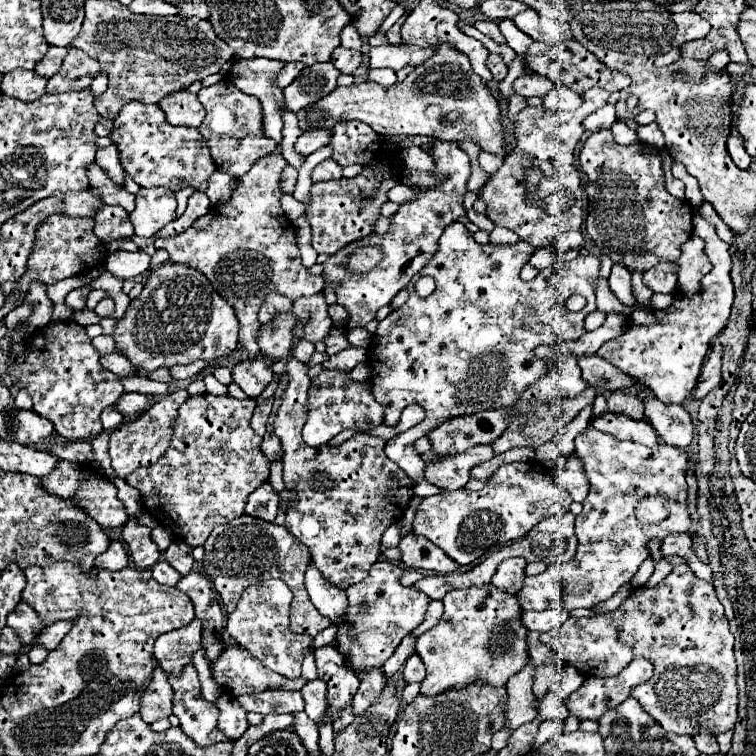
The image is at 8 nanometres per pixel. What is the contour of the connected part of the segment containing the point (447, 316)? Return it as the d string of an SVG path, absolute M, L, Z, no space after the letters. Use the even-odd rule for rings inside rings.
M452 222L438 242L438 252L420 270L420 276L432 276L436 280L436 290L428 298L420 298L414 290L414 280L408 284L410 298L398 310L392 310L380 324L372 338L372 348L368 350L370 362L370 380L372 394L376 402L384 406L384 422L396 426L402 410L416 402L426 410L426 418L406 430L396 434L390 442L386 442L386 456L394 460L416 484L424 480L424 460L412 448L414 440L426 436L432 428L436 428L442 420L462 414L472 414L484 408L500 408L512 406L520 392L524 392L536 378L540 378L546 370L546 364L536 358L534 348L540 344L554 344L558 340L576 340L584 330L584 318L596 310L594 290L600 270L600 258L596 256L578 256L572 262L554 262L544 268L532 282L520 280L520 270L528 262L532 254L532 246L526 242L518 242L512 246L496 246L496 244L478 244L472 238L472 232L466 230L464 224ZM570 294L582 294L588 304L580 312L568 312L566 300Z

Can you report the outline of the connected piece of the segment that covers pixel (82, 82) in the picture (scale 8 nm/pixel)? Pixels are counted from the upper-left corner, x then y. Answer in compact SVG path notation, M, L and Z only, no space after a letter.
M70 46L60 70L52 78L48 78L46 92L62 94L62 92L86 90L98 72L100 72L100 64L94 58Z

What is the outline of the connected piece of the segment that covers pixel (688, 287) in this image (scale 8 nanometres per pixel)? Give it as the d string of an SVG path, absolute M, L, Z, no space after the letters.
M692 236L676 262L680 266L678 278L684 294L696 294L696 290L700 290L700 280L712 270L712 264L704 254L704 240Z

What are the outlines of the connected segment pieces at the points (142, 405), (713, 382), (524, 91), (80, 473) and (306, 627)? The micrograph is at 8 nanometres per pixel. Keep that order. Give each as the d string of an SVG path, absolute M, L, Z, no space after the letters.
M124 392L124 394L116 400L114 408L116 408L124 418L132 420L132 418L140 418L140 414L142 414L150 404L152 404L152 402L150 402L150 396L148 396L148 394Z
M718 336L712 338L712 352L710 352L706 364L702 366L702 372L700 372L698 380L700 380L700 384L694 390L696 398L704 398L722 380L722 346L720 346Z
M538 74L520 76L520 78L514 82L514 90L516 90L518 94L522 94L524 98L528 98L528 96L540 96L540 98L544 98L544 96L550 92L552 86L554 86L554 84L552 84L548 78L538 76Z
M60 460L60 464L54 468L54 472L42 478L42 486L48 492L58 494L62 498L74 498L74 502L78 506L82 506L102 528L122 526L128 520L128 514L124 510L124 504L116 496L116 492L118 492L116 486L112 482L106 482L104 476L96 474L88 464L80 466L80 464L72 464L72 462Z
M242 514L232 522L216 526L208 536L208 540L204 542L202 568L206 576L212 578L214 588L220 594L222 606L228 614L236 608L242 592L250 584L258 584L266 578L280 578L288 584L288 588L294 594L294 600L290 606L292 632L316 636L332 622L328 622L328 618L324 618L308 598L308 592L304 586L304 572L308 564L310 564L308 548L302 542L298 542L284 526L276 526L272 522L260 522L260 518L252 518L248 514Z

